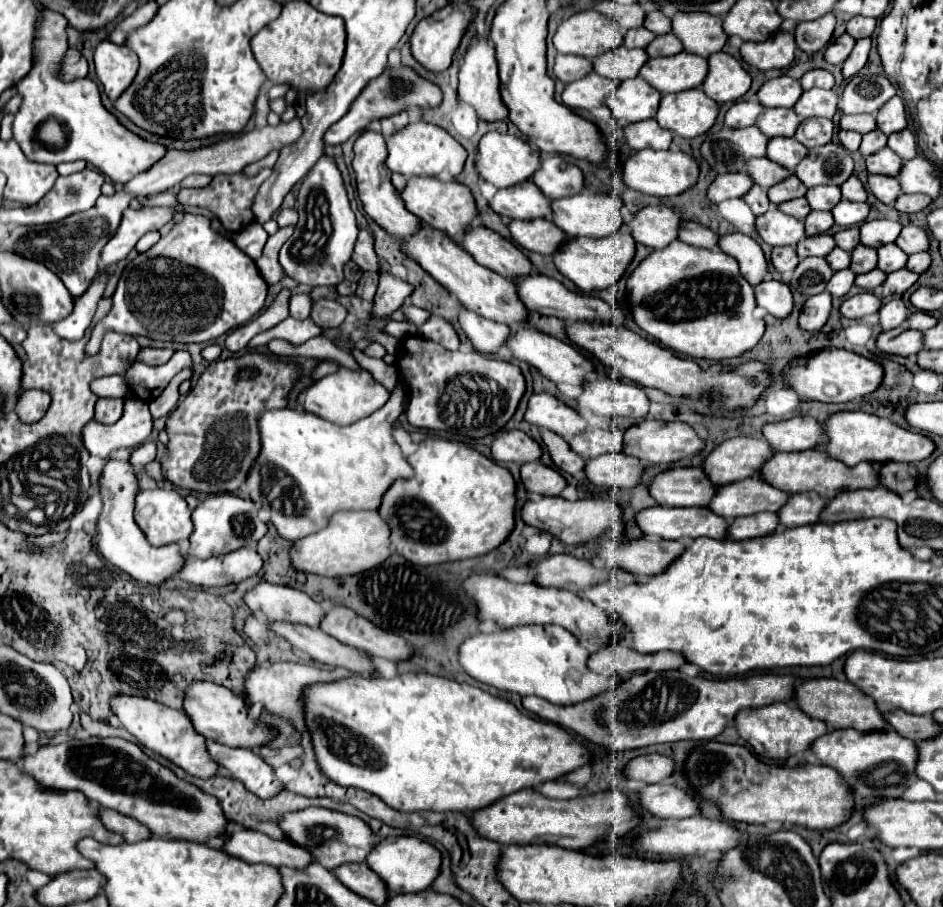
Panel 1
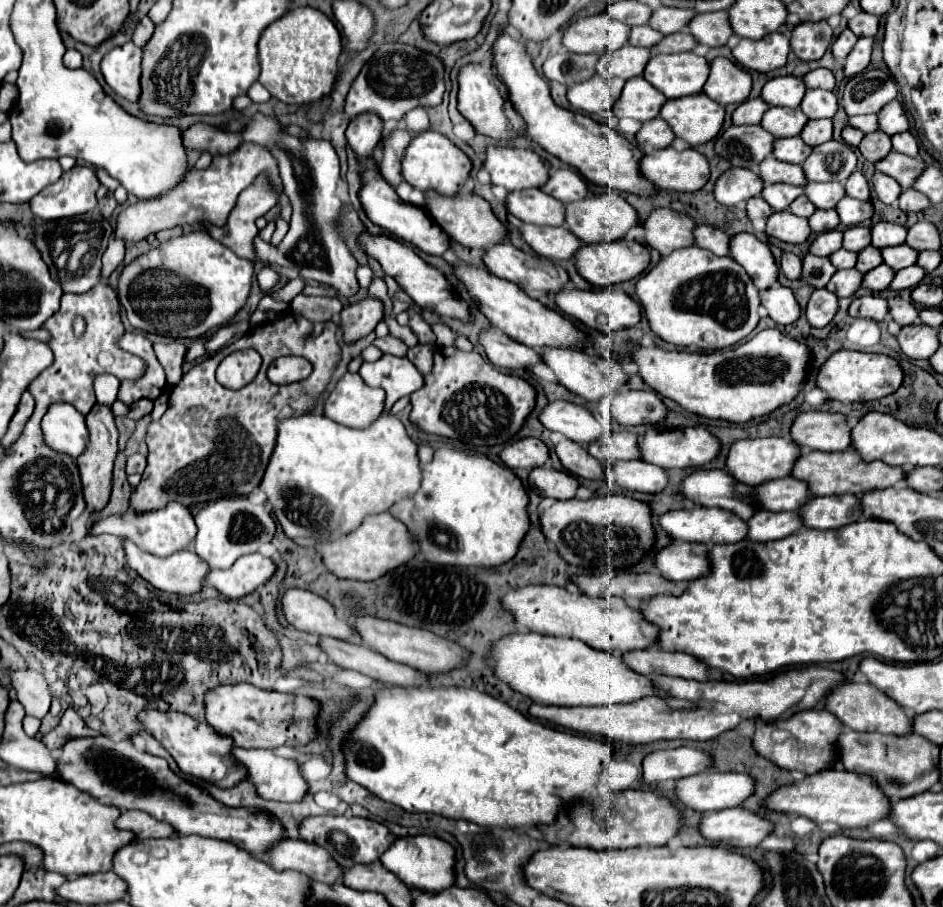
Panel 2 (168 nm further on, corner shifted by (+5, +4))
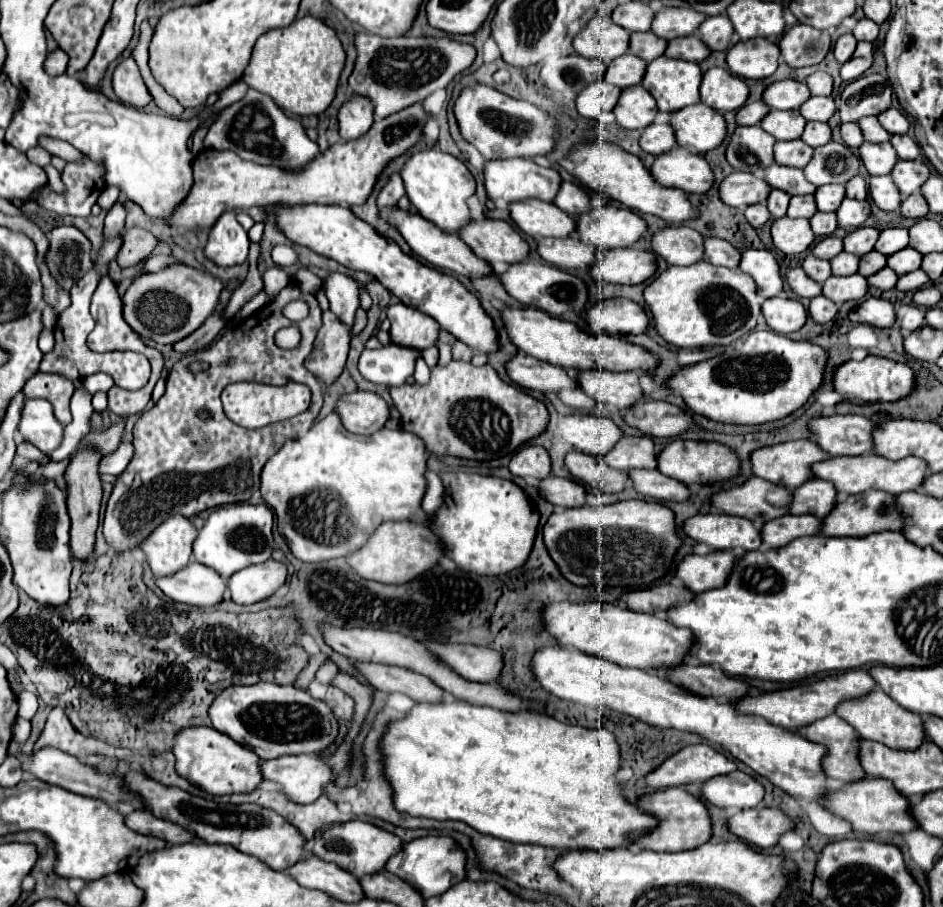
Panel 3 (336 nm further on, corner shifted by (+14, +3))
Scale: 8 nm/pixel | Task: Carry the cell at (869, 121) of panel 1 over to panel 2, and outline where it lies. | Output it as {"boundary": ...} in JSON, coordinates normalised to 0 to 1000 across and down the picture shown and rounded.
{"boundary":[[[924,126],[924,128],[902,128],[902,130],[900,130],[900,137],[907,139],[907,141],[911,141],[911,143],[915,143],[917,148],[932,143],[930,126]]]}

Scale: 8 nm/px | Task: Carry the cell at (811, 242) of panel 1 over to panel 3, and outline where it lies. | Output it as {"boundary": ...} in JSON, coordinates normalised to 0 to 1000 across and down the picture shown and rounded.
{"boundary":[[[878,259],[872,266],[867,266],[861,275],[861,281],[867,286],[882,286],[884,281],[889,281],[893,277],[893,264]]]}

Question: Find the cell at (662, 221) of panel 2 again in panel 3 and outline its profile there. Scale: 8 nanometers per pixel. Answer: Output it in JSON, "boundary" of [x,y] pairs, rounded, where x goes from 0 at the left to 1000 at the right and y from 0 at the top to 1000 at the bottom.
{"boundary":[[[706,248],[691,261],[691,277],[710,292],[732,292],[747,286],[747,261],[730,248]]]}

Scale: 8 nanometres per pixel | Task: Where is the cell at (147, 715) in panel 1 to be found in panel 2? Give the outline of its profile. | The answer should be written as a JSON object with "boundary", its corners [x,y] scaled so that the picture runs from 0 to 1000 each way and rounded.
{"boundary":[[[169,783],[150,785],[147,792],[154,798],[154,803],[173,820],[173,825],[186,836],[192,851],[213,858],[232,869],[247,869],[249,864],[262,858],[262,847],[245,834],[247,816],[243,811],[230,809],[217,794],[209,794],[198,787],[169,785]]]}

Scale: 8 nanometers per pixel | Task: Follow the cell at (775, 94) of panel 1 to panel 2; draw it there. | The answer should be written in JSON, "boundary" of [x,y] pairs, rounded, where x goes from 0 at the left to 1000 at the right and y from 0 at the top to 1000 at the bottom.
{"boundary":[[[828,84],[820,86],[809,95],[807,108],[815,117],[835,117],[835,119],[845,119],[854,106],[854,93],[849,86],[843,84]]]}

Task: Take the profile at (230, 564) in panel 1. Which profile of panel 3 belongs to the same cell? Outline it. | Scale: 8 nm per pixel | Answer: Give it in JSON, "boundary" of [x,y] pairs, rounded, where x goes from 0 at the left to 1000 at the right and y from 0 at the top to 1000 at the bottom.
{"boundary":[[[284,616],[282,621],[265,623],[261,627],[255,627],[252,632],[246,632],[240,638],[240,647],[248,665],[265,667],[286,658],[293,649],[301,645],[301,638],[303,638],[303,623]]]}

